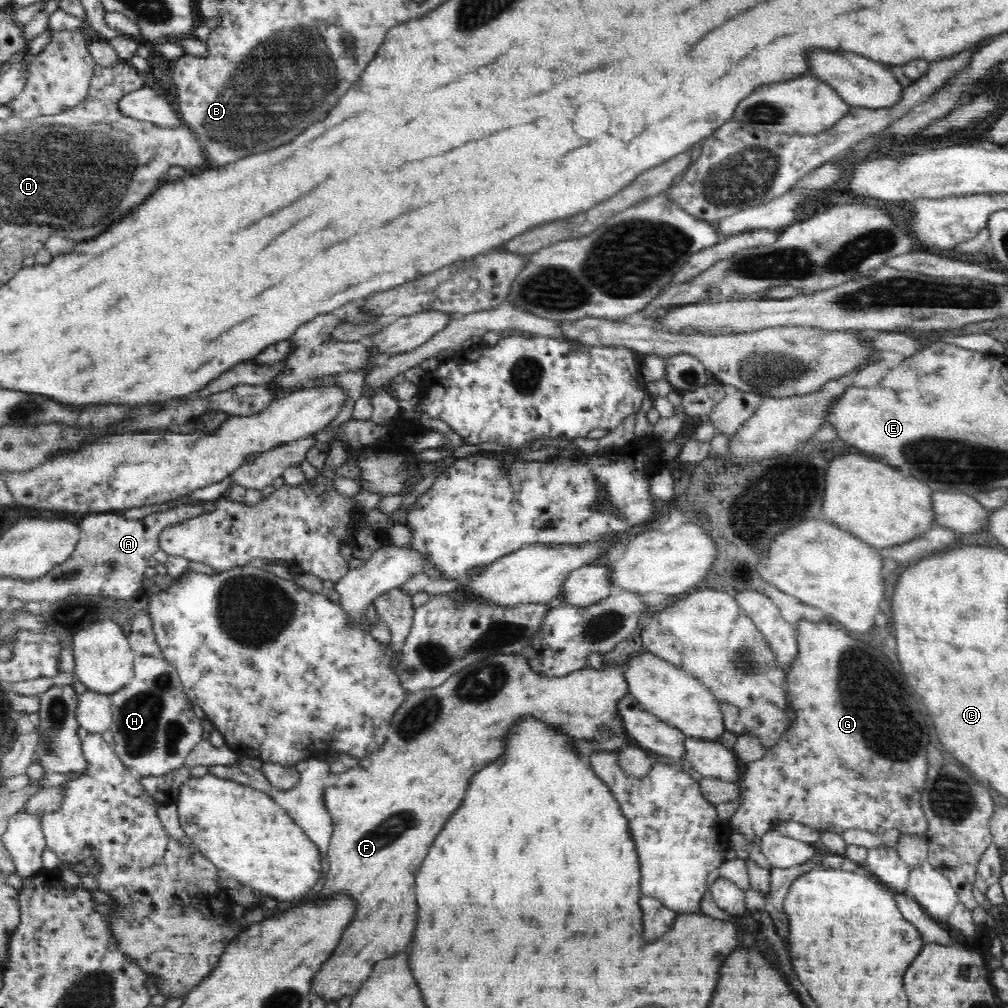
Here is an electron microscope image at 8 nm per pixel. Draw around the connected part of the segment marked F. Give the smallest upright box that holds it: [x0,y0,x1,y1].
[312,654,630,1000]

